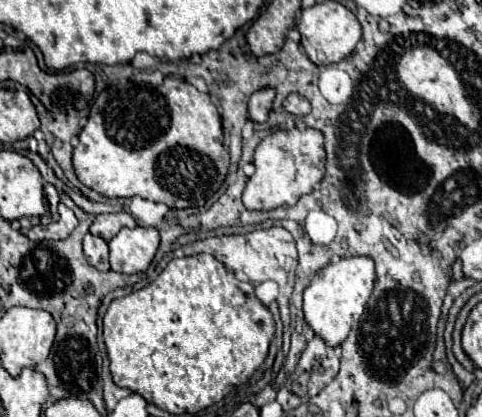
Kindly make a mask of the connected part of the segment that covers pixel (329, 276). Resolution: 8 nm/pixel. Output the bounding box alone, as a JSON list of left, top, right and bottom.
[303,257,375,347]

